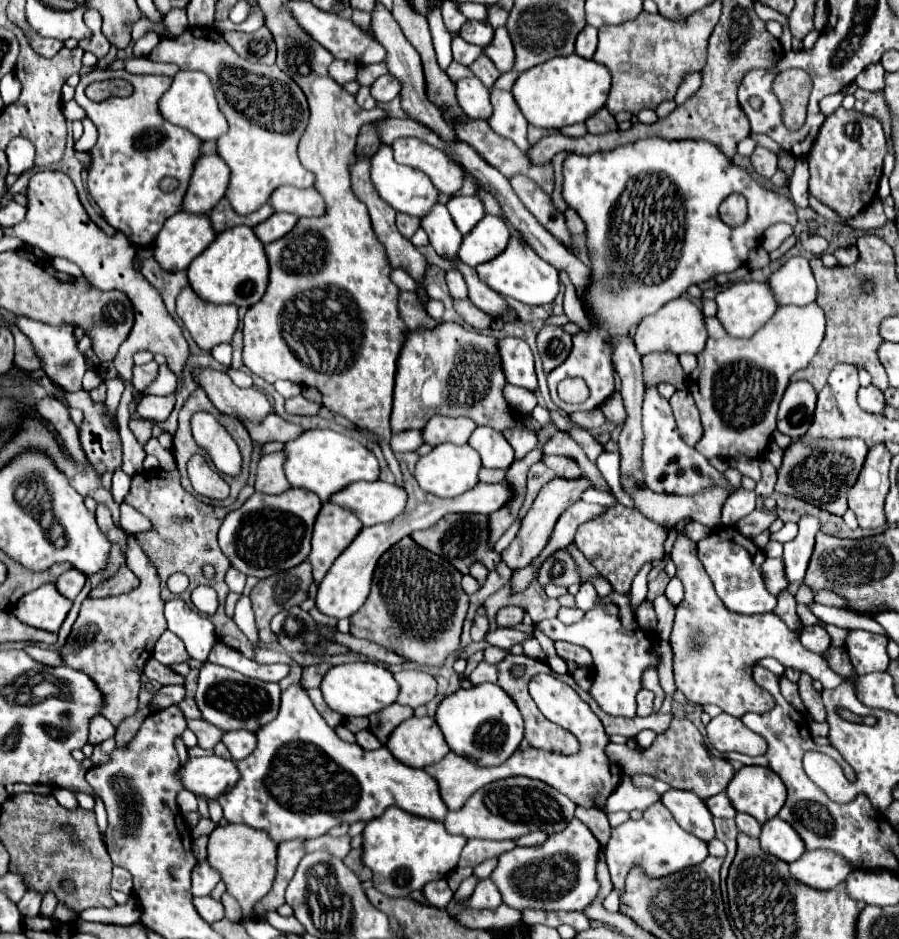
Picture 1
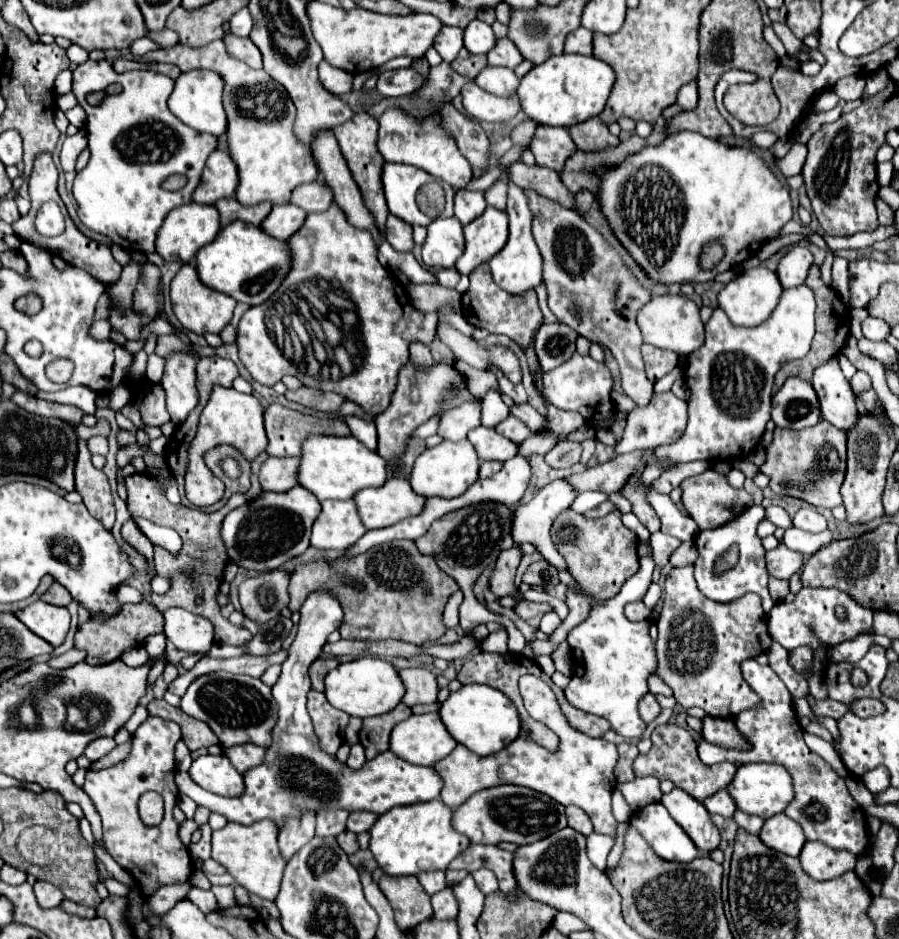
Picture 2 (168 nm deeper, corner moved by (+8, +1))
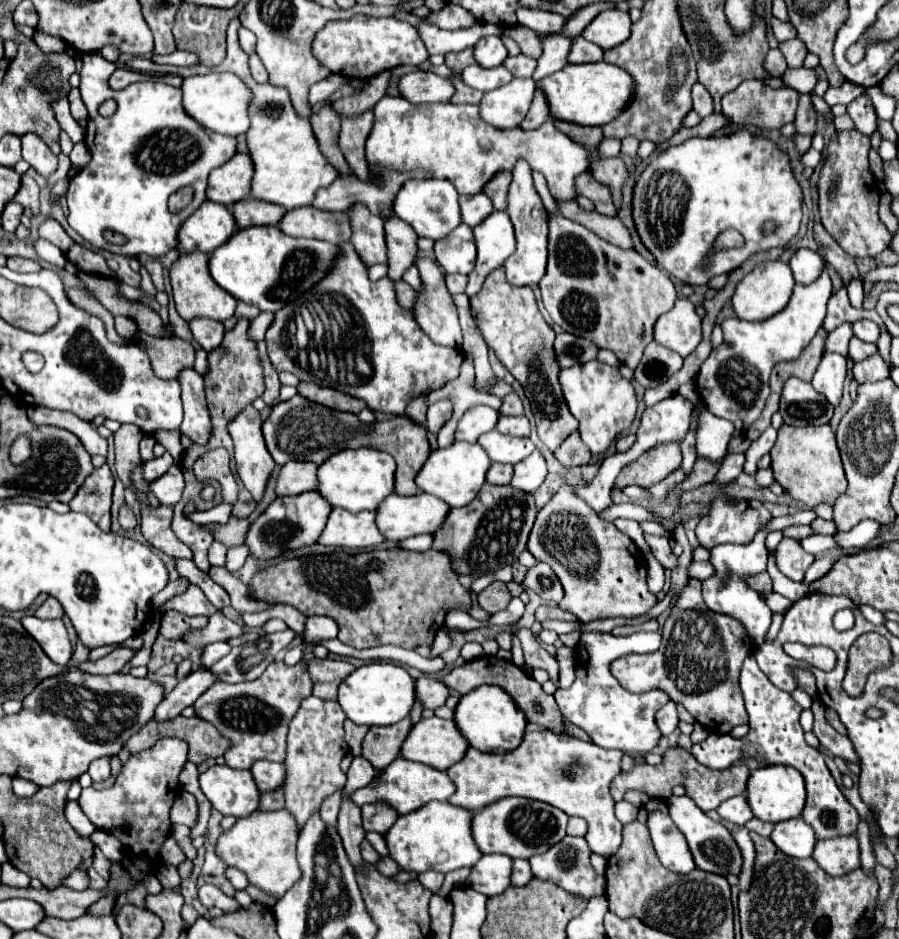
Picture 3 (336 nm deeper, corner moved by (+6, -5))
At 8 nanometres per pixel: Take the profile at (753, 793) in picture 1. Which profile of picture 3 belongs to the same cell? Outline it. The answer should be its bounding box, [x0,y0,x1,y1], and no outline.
[746,764,806,824]

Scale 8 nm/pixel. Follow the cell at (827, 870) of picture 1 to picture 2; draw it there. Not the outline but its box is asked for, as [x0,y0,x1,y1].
[800,842,856,880]

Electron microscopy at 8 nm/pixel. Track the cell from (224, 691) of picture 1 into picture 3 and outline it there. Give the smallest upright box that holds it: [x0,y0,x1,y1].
[194,662,312,768]

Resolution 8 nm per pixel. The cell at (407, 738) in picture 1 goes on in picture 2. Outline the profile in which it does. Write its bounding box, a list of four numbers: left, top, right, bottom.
[390,712,456,766]

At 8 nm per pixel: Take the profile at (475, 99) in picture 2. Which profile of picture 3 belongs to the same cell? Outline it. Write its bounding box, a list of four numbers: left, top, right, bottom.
[480,78,536,128]

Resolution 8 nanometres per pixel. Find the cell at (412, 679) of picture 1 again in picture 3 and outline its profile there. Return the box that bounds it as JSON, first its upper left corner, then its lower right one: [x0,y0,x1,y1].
[416,676,450,710]

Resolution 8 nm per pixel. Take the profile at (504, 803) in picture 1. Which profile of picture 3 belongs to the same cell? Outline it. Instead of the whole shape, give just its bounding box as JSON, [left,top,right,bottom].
[472,798,568,858]

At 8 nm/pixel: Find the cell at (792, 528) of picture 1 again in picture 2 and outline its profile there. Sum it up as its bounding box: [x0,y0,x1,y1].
[782,526,832,556]

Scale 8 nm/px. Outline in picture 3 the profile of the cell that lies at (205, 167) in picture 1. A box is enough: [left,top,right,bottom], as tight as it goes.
[208,154,254,206]

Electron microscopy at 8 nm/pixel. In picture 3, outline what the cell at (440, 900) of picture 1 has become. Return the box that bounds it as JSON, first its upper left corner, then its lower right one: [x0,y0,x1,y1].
[418,870,444,892]

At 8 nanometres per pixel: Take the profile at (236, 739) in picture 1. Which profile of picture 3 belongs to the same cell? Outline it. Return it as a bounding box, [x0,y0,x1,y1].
[250,762,286,792]

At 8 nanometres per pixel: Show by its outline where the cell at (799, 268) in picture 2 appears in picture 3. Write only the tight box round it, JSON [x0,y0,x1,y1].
[790,248,824,284]

